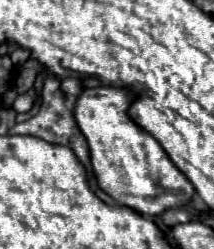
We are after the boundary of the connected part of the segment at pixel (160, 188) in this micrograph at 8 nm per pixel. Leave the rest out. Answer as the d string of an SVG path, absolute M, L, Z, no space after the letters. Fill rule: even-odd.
M87 88L79 96L73 114L79 130L89 142L91 164L101 190L105 190L115 202L133 208L139 214L159 216L169 208L181 208L183 202L191 202L195 188L187 176L171 162L161 144L129 118L127 110L133 100L135 94L131 94L127 88Z

